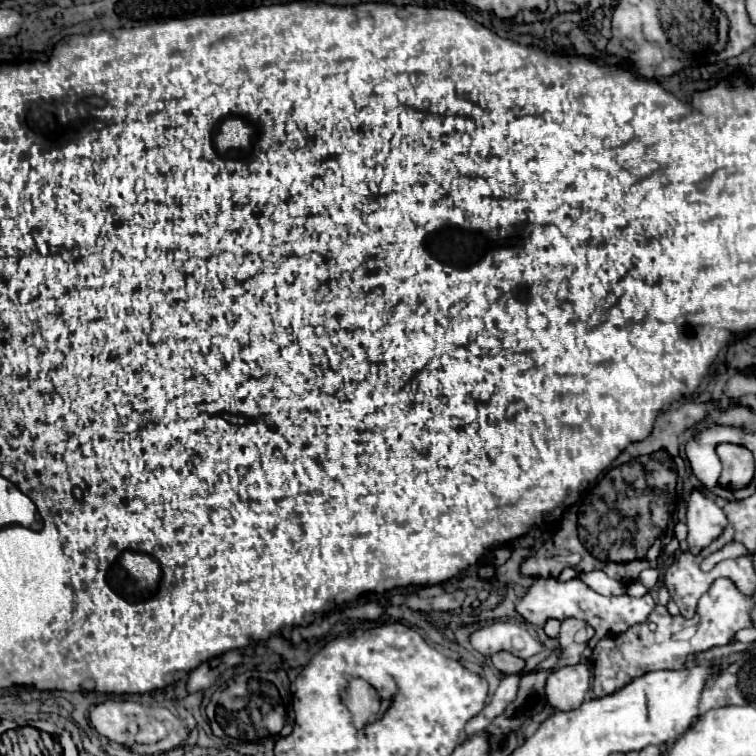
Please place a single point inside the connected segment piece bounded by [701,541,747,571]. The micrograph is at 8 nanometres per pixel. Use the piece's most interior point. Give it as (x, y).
(733, 549)

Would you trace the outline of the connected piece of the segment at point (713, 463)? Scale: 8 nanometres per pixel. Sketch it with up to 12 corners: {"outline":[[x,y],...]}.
{"outline":[[693,437],[685,455],[703,485],[719,485],[721,461],[715,445]]}

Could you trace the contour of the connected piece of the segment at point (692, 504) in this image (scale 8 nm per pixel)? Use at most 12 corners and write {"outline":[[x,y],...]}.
{"outline":[[703,491],[687,499],[689,551],[721,535],[727,517]]}

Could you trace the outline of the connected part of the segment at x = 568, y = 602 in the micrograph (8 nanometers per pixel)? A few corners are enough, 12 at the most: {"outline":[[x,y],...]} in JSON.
{"outline":[[581,579],[533,581],[515,609],[533,625],[585,619],[597,637],[647,621],[649,593],[605,597]]}

